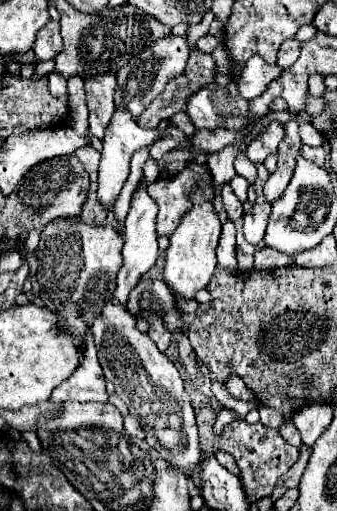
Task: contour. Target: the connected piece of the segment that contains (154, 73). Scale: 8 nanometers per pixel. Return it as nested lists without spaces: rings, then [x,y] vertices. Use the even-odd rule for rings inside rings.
[[[205,34],[203,38],[197,40],[195,46],[191,46],[187,42],[187,36],[167,36],[167,38],[159,38],[155,42],[151,42],[149,46],[145,46],[139,54],[135,54],[125,66],[119,68],[119,74],[117,74],[117,92],[115,92],[115,104],[123,104],[131,110],[133,118],[139,116],[139,112],[143,112],[143,108],[147,108],[147,104],[159,94],[163,92],[165,84],[179,76],[183,70],[185,70],[185,64],[187,64],[187,58],[191,54],[191,50],[199,50],[199,52],[205,52],[205,54],[211,54],[217,46],[217,38],[211,36],[211,34]]]

